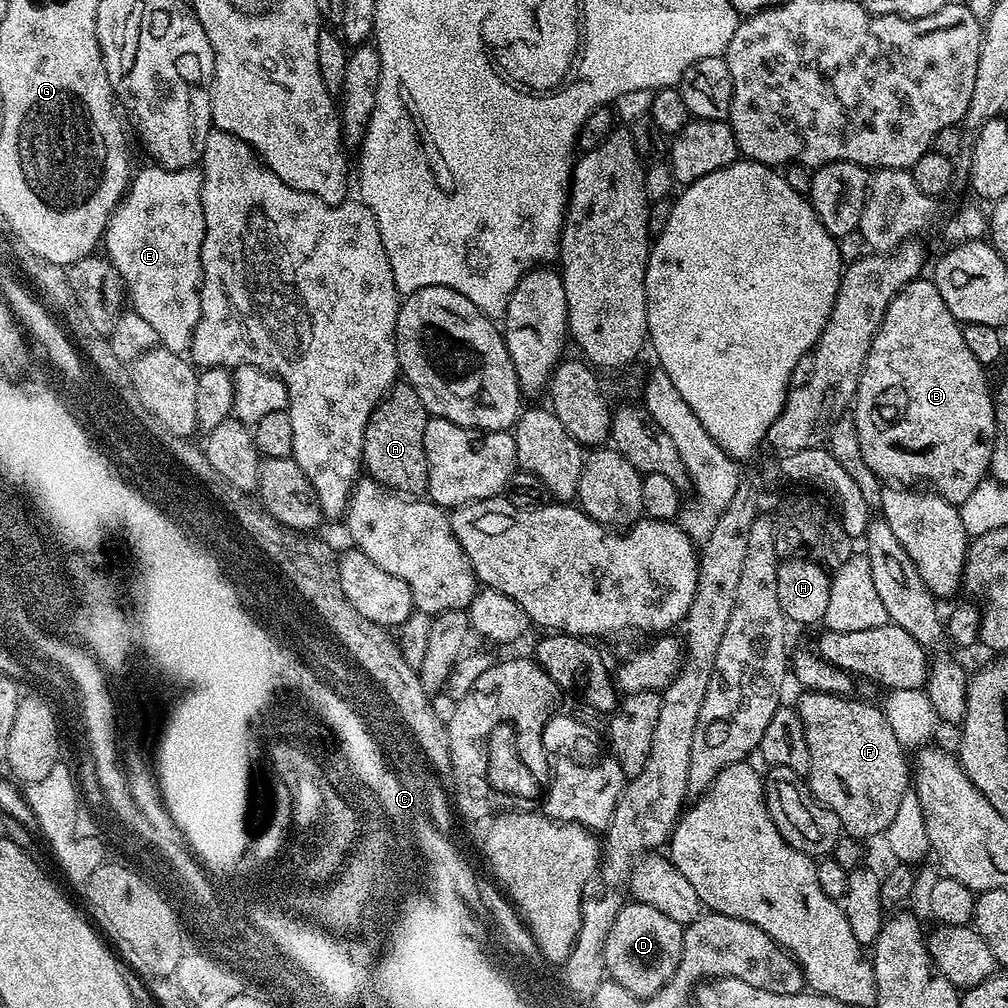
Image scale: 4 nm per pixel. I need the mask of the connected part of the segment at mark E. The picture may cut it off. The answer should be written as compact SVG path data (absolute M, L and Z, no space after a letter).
M151 166L152 168L144 168L140 173L131 177L128 191L124 193L124 199L117 204L111 216L108 218L108 224L104 227L104 235L102 237L102 248L105 248L106 259L109 264L115 268L116 272L121 276L123 285L128 288L132 294L131 311L137 312L146 322L154 326L159 339L162 341L163 347L169 348L170 351L184 354L189 351L192 342L192 331L196 329L196 323L200 320L200 251L202 250L202 242L204 241L204 215L202 214L202 198L200 191L202 190L202 182L204 175L201 174L199 167L179 168L178 170L170 170L169 168L161 168L159 166Z

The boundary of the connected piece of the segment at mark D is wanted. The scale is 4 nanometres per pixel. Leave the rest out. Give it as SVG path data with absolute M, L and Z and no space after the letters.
M648 902L636 903L640 904L625 903L614 918L608 941L604 943L604 967L607 975L622 986L626 986L630 994L647 998L658 994L658 990L662 990L662 986L666 986L666 982L670 982L670 978L675 974L684 945L684 928L678 922L674 922L674 918L670 918L663 907L655 903L654 905L644 904Z

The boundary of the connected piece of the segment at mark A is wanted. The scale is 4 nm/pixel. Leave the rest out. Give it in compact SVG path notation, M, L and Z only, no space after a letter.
M397 382L388 389L384 399L376 405L376 409L370 414L368 425L364 431L364 455L363 467L368 468L367 475L376 483L384 485L389 490L395 490L400 494L407 494L416 498L428 491L428 459L424 449L424 431L426 422L430 419L428 411L422 406L422 398L407 382Z

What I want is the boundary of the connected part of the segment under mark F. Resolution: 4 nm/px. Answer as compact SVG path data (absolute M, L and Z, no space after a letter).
M809 692L803 693L800 704L798 703L798 711L804 729L806 730L806 744L810 746L810 770L806 777L808 785L812 787L812 792L820 801L831 810L831 812L840 819L841 829L849 836L857 838L865 838L864 836L876 836L887 833L890 822L894 822L894 814L898 811L898 806L902 803L902 798L909 795L910 792L910 760L904 757L906 751L905 745L894 734L894 730L890 726L890 722L886 722L883 711L879 707L876 708L872 704L863 704L860 700L852 700L848 696L835 696L829 692Z

